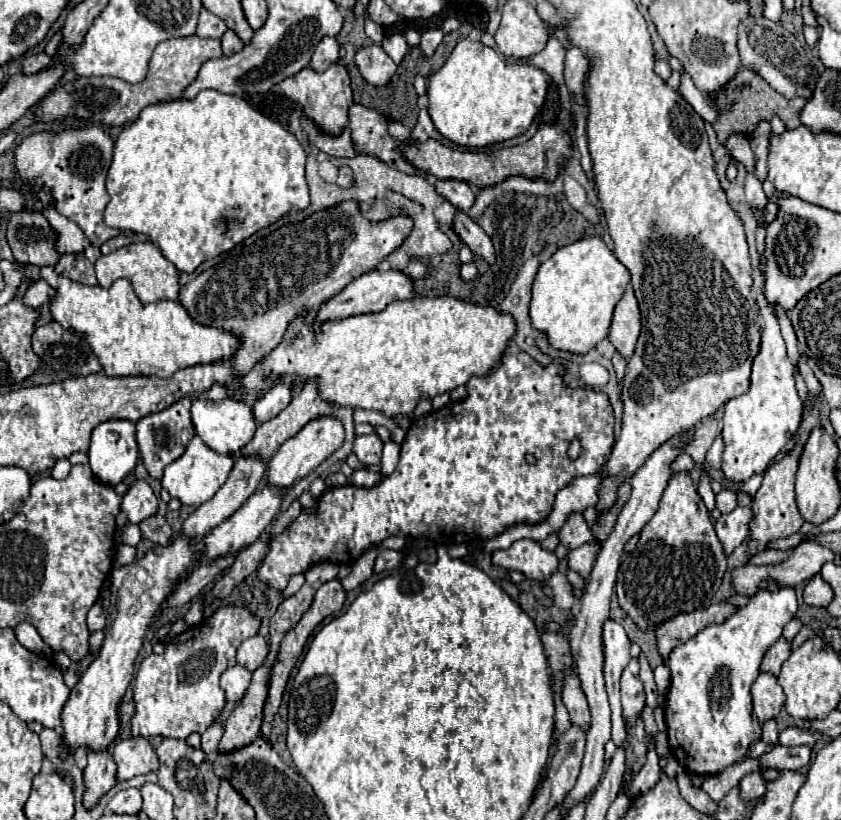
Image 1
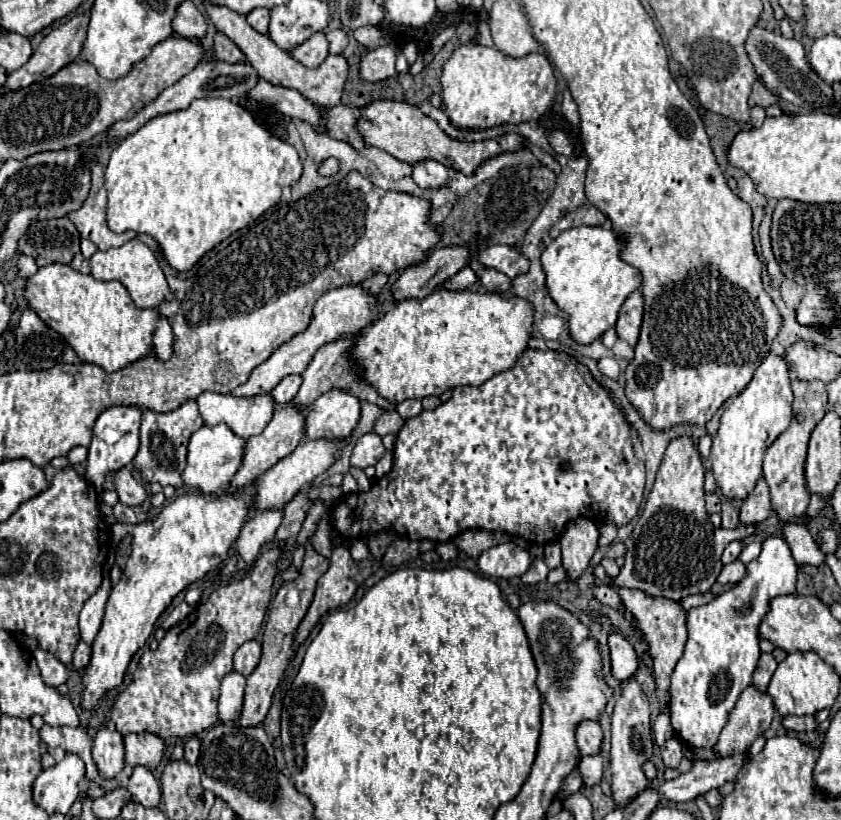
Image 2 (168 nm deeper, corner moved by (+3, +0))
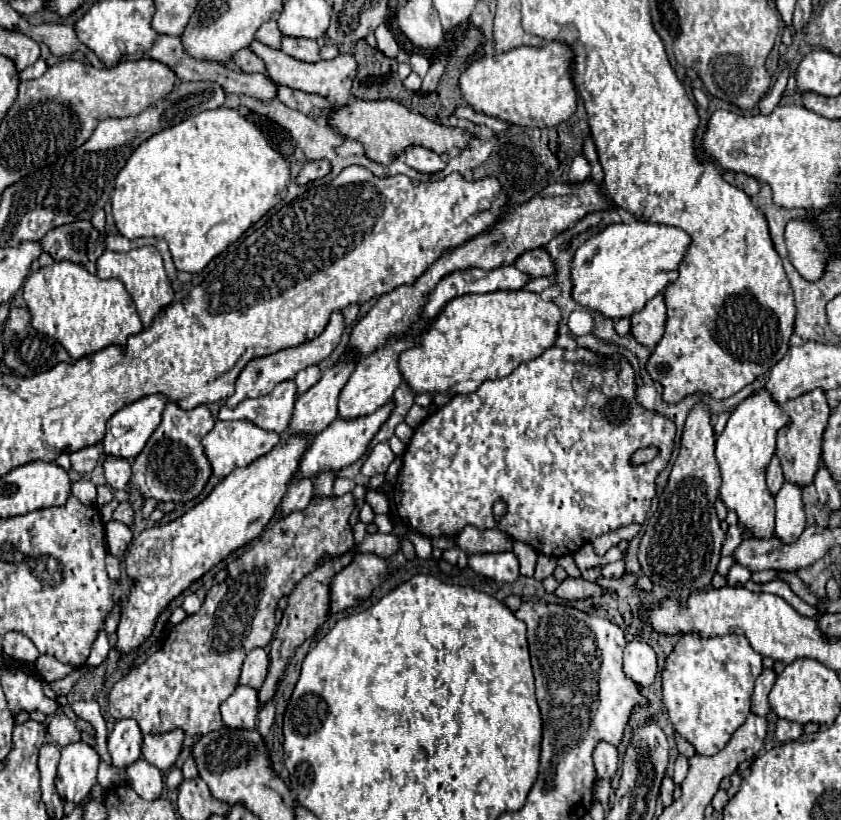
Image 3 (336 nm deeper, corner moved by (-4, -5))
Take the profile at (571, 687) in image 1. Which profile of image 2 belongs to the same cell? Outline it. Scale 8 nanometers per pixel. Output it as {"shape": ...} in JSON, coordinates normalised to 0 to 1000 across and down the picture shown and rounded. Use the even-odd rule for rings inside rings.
{"shape":[[[707,878],[688,880],[688,885],[684,890],[684,900],[686,900],[686,912],[688,912],[691,922],[710,920],[715,915],[717,893],[715,893],[715,885]]]}

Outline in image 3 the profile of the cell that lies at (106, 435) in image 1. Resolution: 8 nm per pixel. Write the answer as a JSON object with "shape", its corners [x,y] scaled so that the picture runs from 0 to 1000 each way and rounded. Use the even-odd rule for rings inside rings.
{"shape":[[[185,479],[169,484],[136,504],[128,513],[124,552],[136,552],[136,557],[150,557],[157,562],[190,518],[197,491],[197,482]]]}

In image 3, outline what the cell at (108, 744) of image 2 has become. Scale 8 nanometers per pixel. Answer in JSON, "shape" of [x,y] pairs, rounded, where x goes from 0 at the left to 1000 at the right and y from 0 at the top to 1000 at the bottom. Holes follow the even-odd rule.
{"shape":[[[143,877],[136,884],[136,891],[128,899],[128,916],[140,938],[155,933],[166,923],[169,913],[169,891],[162,877]]]}

